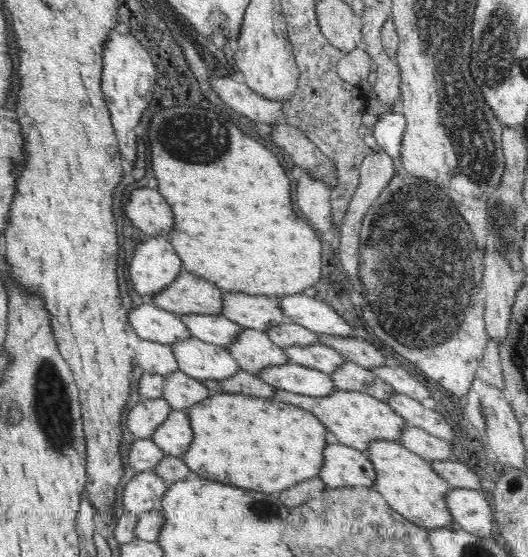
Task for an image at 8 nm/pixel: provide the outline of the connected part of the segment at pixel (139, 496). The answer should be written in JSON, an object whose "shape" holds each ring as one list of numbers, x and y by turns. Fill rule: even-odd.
{"shape":[[151,470,136,473,122,492,126,511,145,513,160,507,168,483]]}

